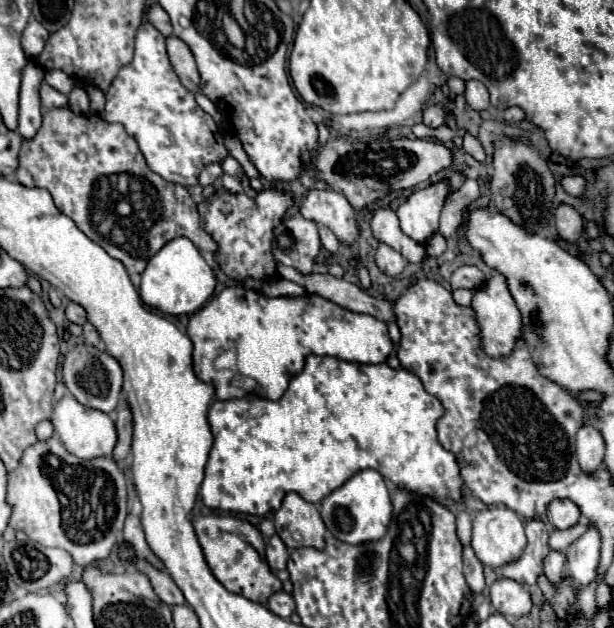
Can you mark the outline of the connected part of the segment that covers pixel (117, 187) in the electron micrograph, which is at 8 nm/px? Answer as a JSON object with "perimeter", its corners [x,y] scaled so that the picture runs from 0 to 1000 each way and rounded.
{"perimeter":[[[111,170],[75,177],[72,196],[59,218],[36,228],[29,260],[26,288],[39,298],[75,301],[85,311],[94,336],[114,346],[127,365],[160,387],[179,409],[192,412],[212,438],[231,435],[244,409],[251,409],[251,403],[287,377],[306,377],[322,396],[342,403],[352,400],[352,387],[326,361],[322,330],[303,298],[267,288],[257,282],[257,275],[244,272],[218,218],[212,218],[199,199],[173,196],[163,183],[124,183]]]}

